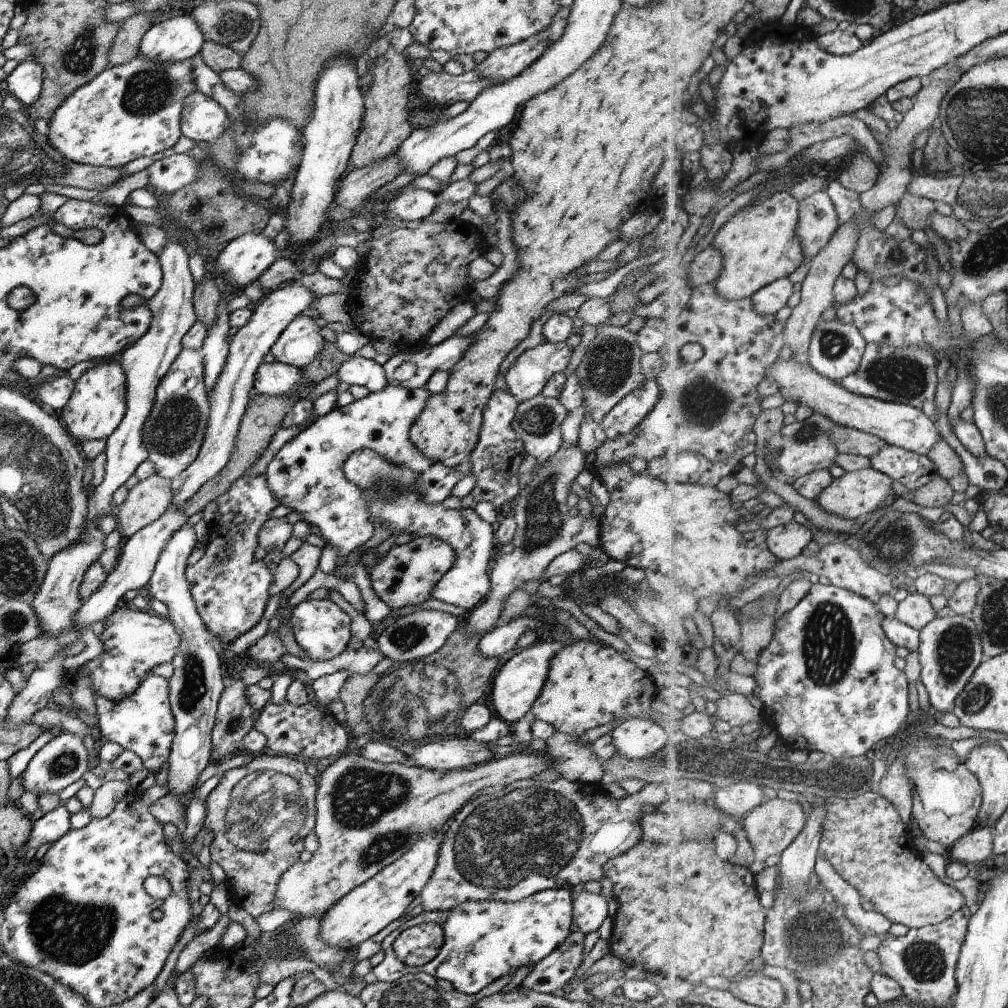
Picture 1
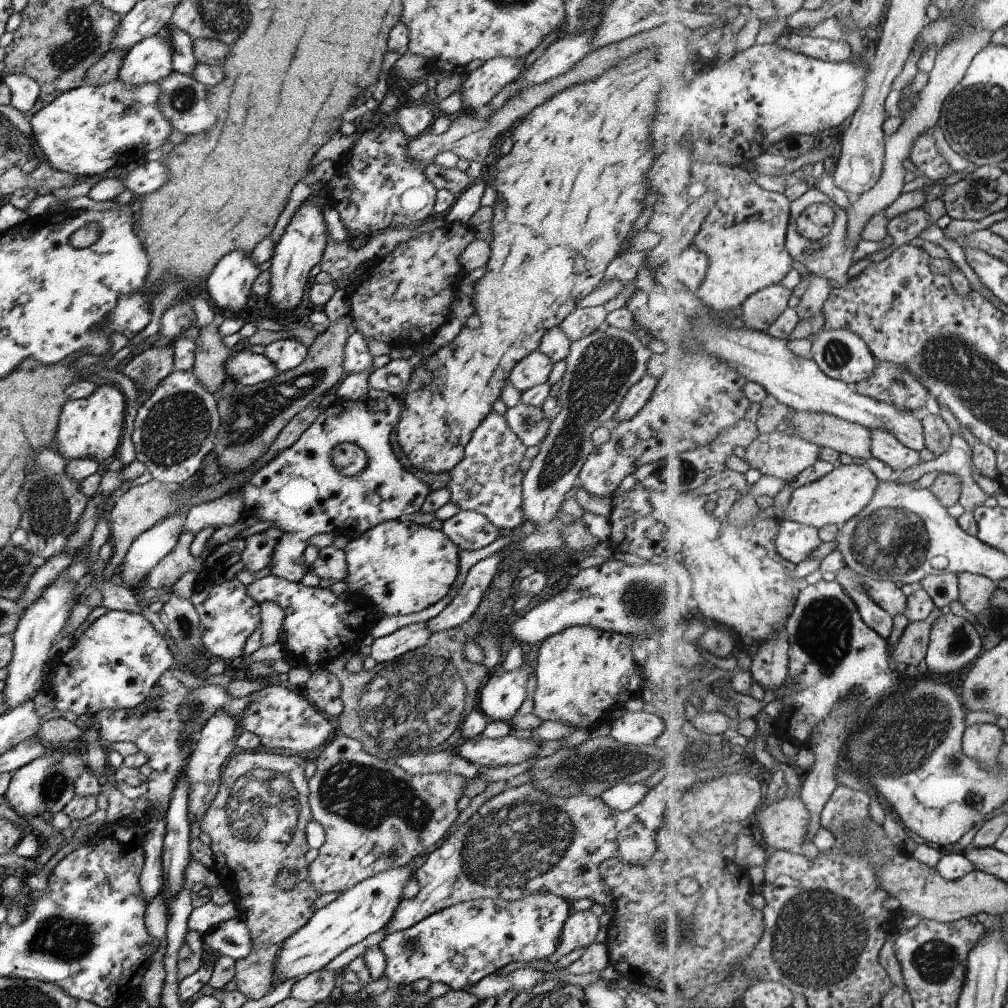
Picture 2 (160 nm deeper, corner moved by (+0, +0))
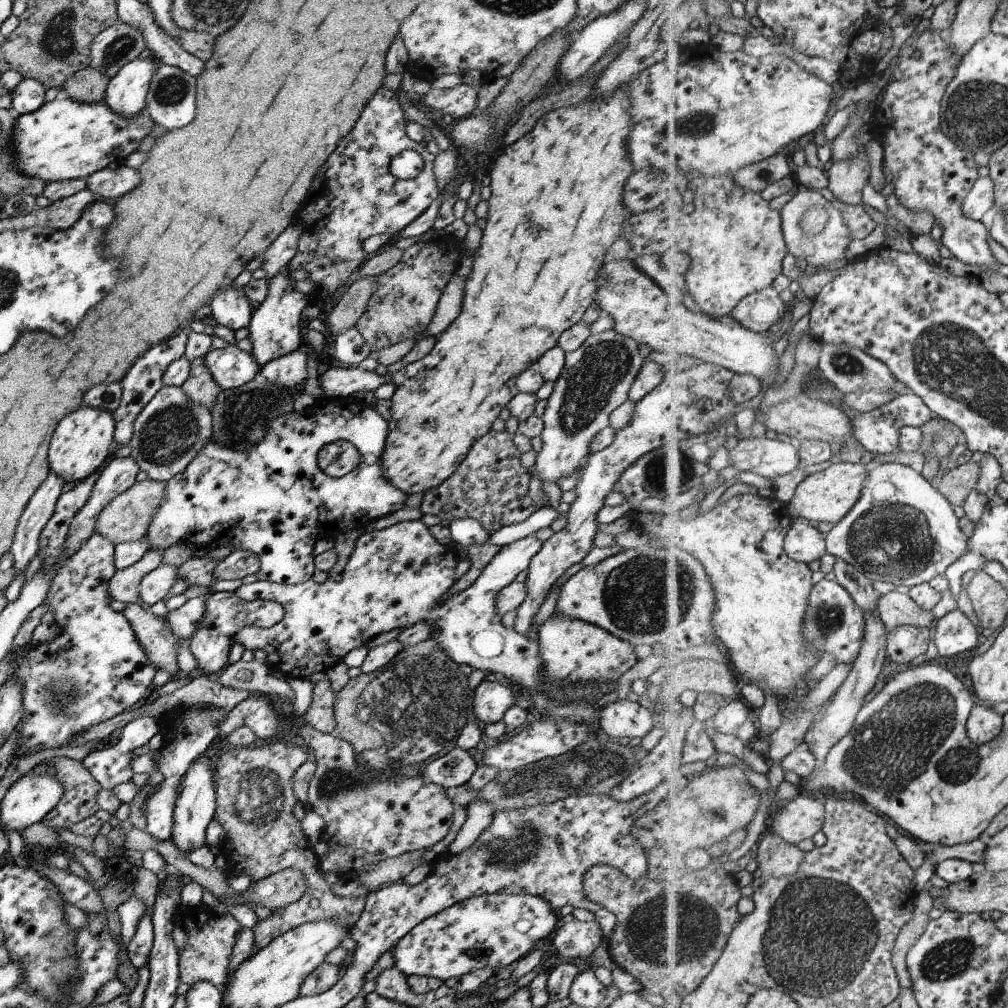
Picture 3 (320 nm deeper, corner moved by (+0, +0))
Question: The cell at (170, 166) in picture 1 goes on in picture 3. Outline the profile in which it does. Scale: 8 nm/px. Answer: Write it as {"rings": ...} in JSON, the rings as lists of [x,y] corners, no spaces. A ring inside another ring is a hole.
{"rings":[[[122,164],[114,169],[110,167],[102,168],[92,172],[84,179],[84,188],[88,189],[95,198],[103,198],[103,200],[119,198],[139,184],[137,172],[131,170],[131,168],[125,168]]]}

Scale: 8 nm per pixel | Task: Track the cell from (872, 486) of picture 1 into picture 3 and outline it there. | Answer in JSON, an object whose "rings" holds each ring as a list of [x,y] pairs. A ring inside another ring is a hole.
{"rings":[[[850,460],[831,463],[829,468],[801,479],[794,497],[788,504],[792,518],[805,517],[810,521],[833,522],[833,524],[843,520],[862,497],[862,488],[868,475],[864,465],[865,461],[851,463]]]}

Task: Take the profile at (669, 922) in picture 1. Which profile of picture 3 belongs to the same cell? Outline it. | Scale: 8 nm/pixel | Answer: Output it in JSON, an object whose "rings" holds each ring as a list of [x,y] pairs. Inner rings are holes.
{"rings":[[[697,859],[695,862],[695,872],[691,872],[691,874],[693,874],[693,876],[689,876],[689,871],[687,871],[687,874],[684,873],[680,877],[671,877],[662,880],[651,879],[648,875],[643,875],[641,878],[633,880],[627,878],[616,868],[607,865],[593,865],[590,869],[587,869],[582,876],[582,891],[587,897],[587,900],[602,906],[606,911],[611,911],[615,915],[616,925],[611,936],[608,938],[608,953],[612,958],[612,961],[617,967],[628,972],[633,978],[640,981],[642,988],[647,988],[647,990],[655,992],[656,1001],[663,1001],[665,999],[682,999],[688,994],[694,993],[703,984],[703,981],[710,976],[714,966],[718,964],[723,951],[728,945],[730,936],[734,932],[734,928],[744,917],[737,912],[737,902],[741,900],[741,888],[737,886],[734,875],[727,874],[727,872],[723,870],[721,862],[719,863],[716,859]]]}

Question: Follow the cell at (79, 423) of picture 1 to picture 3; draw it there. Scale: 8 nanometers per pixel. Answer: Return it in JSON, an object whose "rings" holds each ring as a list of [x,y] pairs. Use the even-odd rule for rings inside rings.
{"rings":[[[81,405],[79,410],[61,418],[57,428],[53,430],[47,450],[49,472],[61,477],[65,483],[82,481],[89,474],[93,474],[103,464],[105,457],[111,454],[113,429],[112,414],[98,408]]]}

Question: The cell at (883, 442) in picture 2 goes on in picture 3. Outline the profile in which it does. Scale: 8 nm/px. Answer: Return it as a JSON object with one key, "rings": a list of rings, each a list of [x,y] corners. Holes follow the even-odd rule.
{"rings":[[[916,394],[900,395],[890,403],[868,413],[859,413],[852,417],[852,434],[866,448],[868,454],[891,454],[899,449],[900,430],[902,426],[920,427],[931,417],[931,410]]]}

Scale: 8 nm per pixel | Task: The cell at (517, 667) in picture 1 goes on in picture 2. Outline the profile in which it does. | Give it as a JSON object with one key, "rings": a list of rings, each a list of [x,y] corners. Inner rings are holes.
{"rings":[[[525,659],[521,666],[504,672],[498,668],[479,690],[479,708],[488,721],[509,722],[527,695],[531,673]]]}

